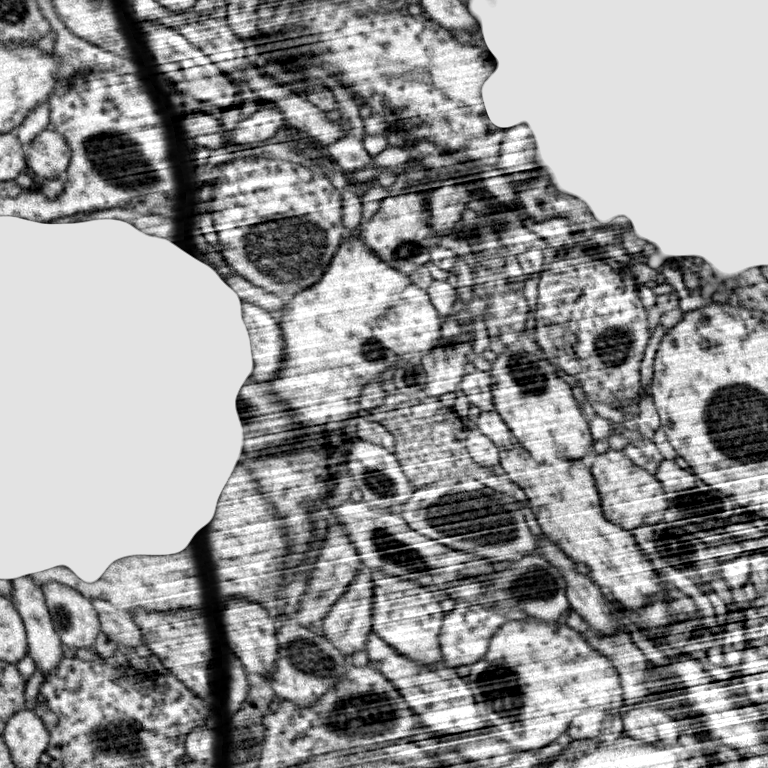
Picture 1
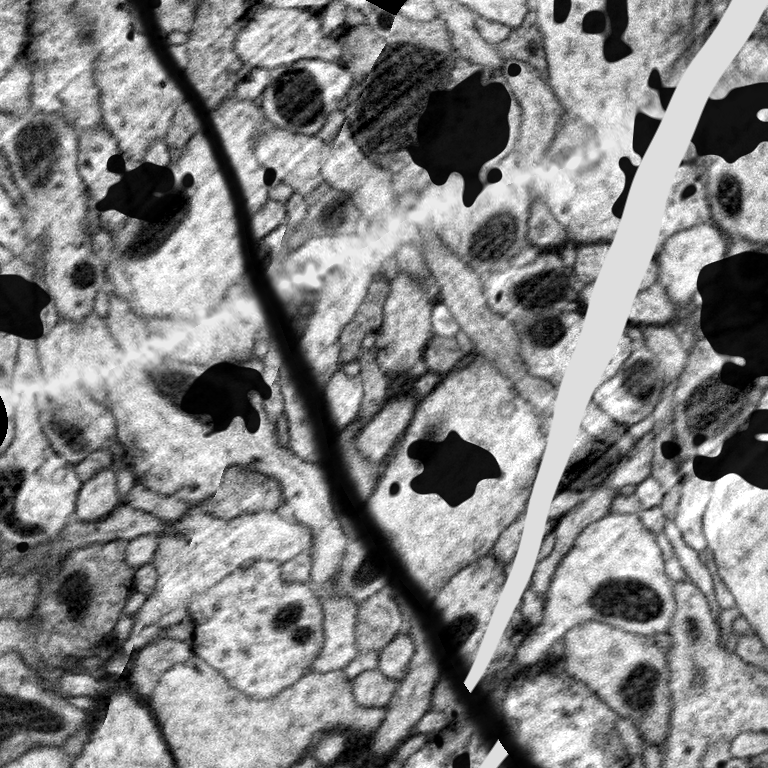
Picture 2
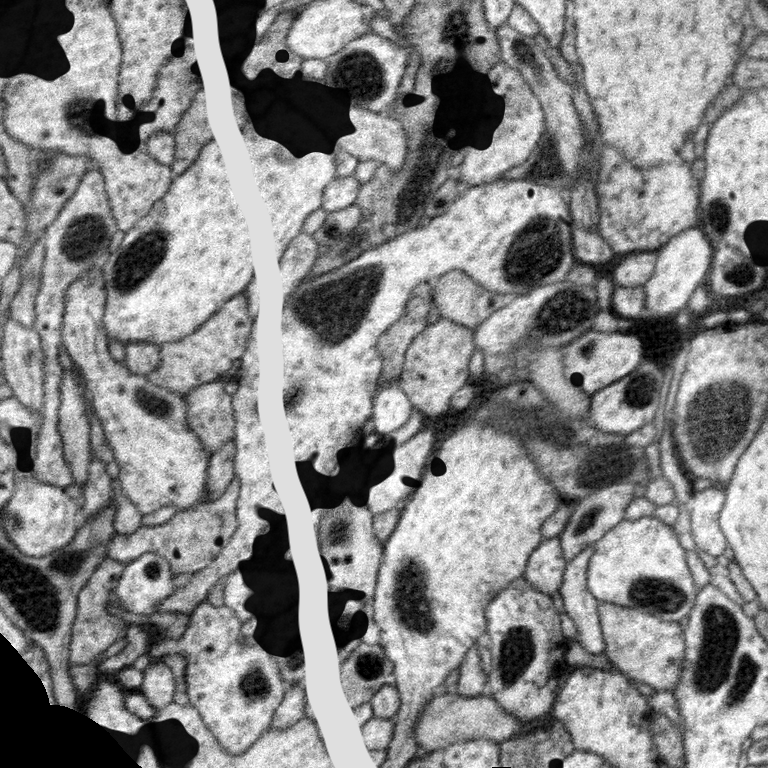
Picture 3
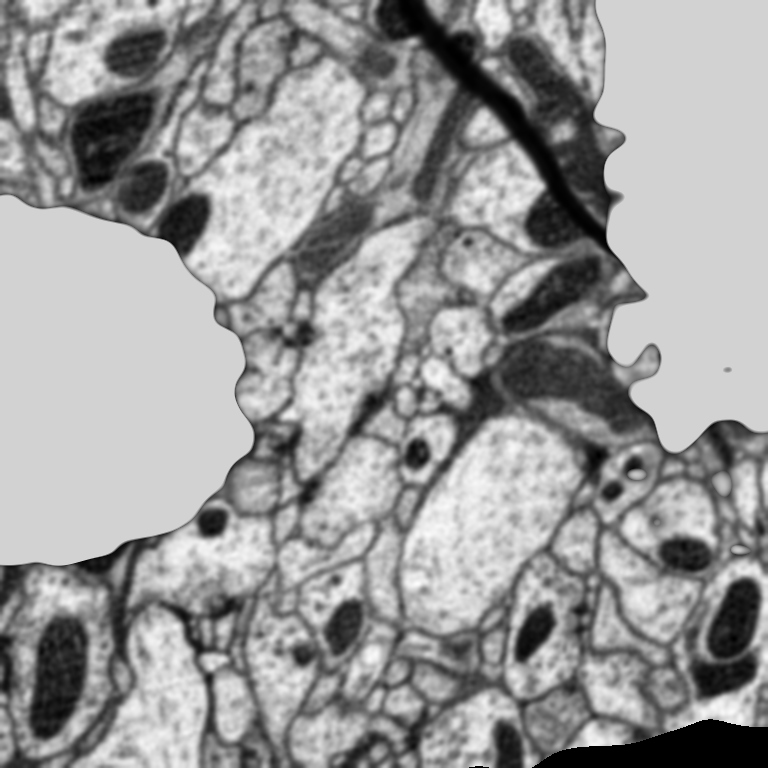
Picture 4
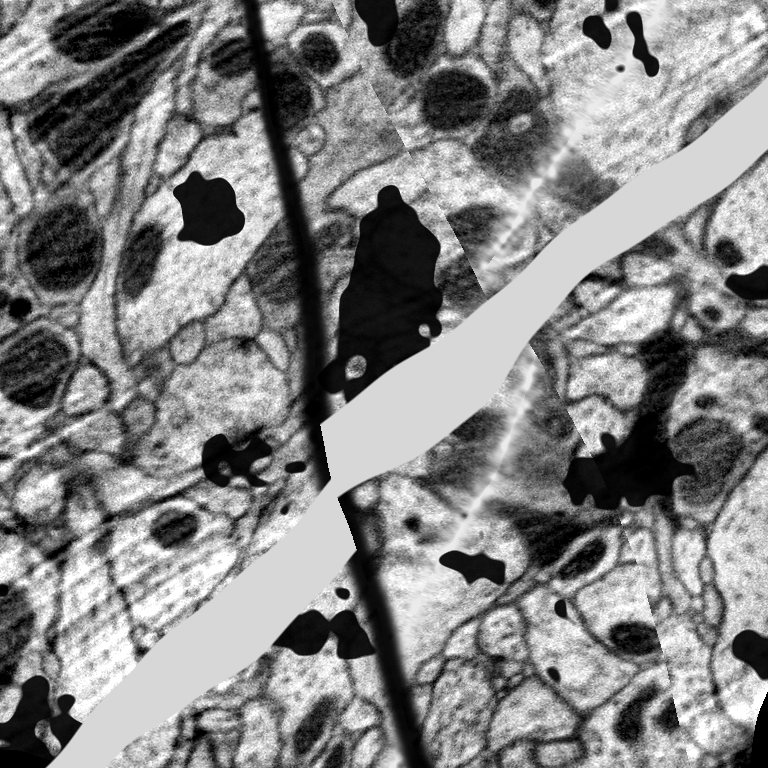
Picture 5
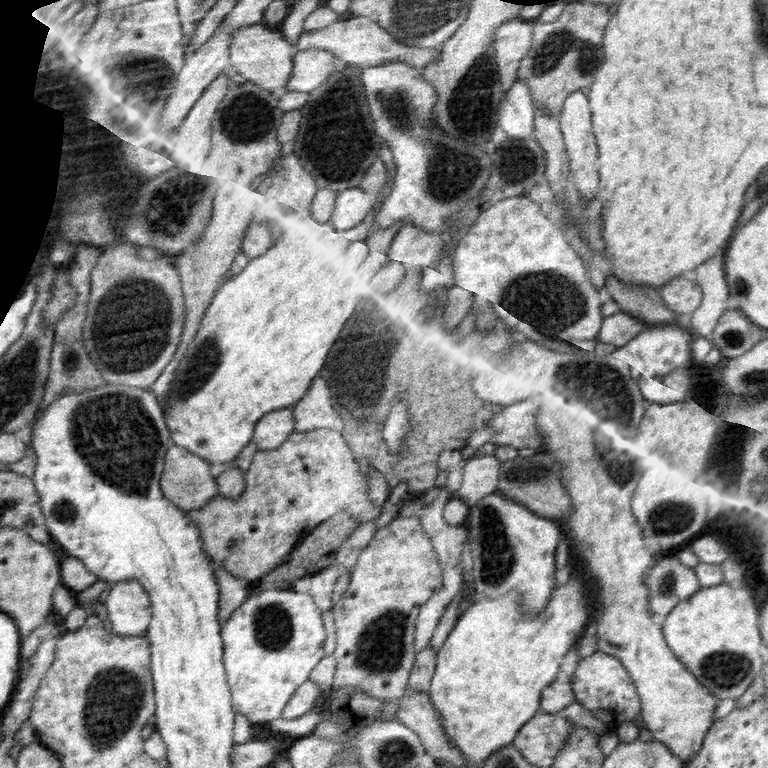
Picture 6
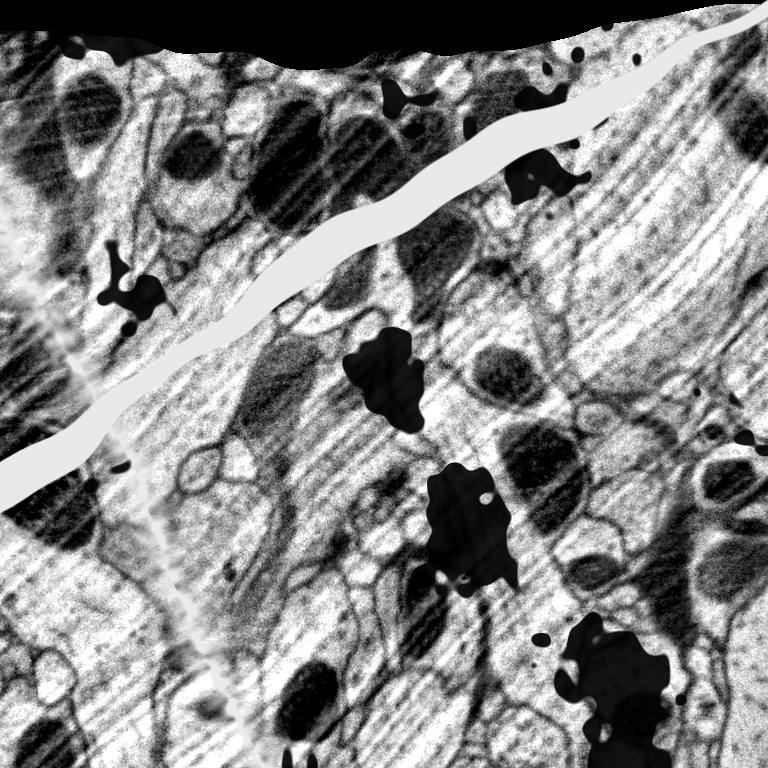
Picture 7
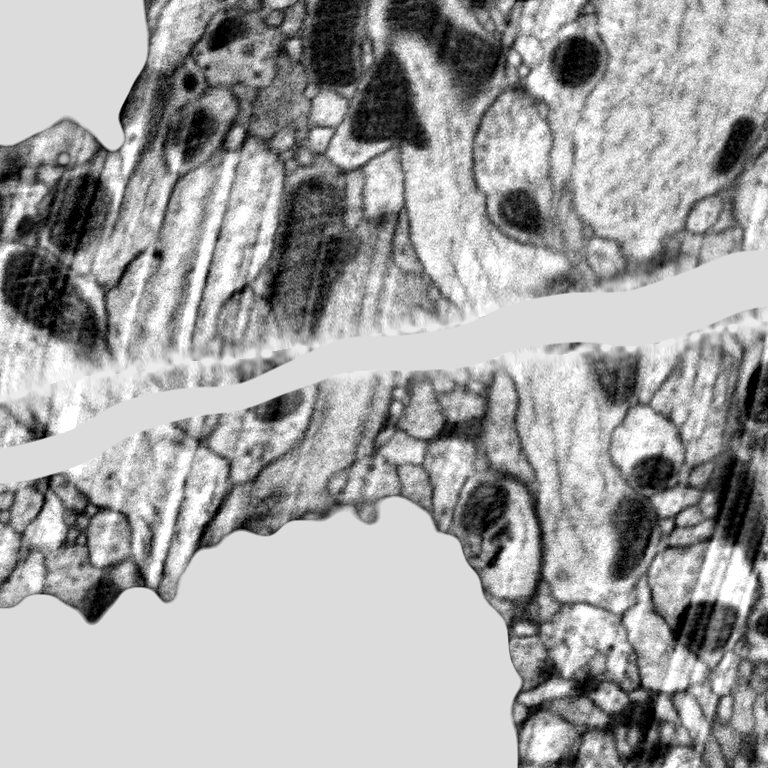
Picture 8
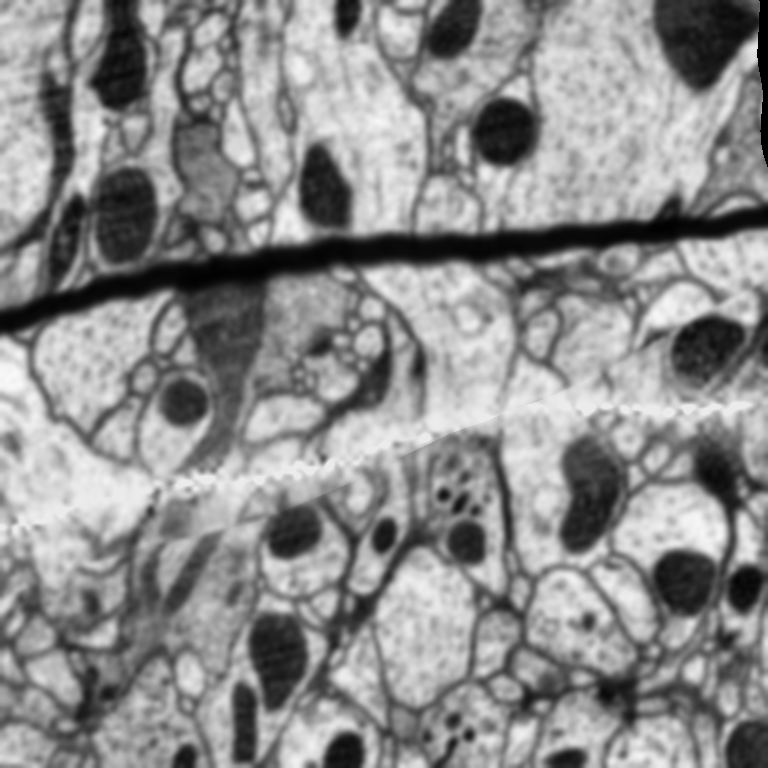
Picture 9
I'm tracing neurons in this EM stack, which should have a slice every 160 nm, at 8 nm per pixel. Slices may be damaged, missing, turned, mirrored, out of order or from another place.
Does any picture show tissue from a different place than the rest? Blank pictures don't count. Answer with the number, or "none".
1

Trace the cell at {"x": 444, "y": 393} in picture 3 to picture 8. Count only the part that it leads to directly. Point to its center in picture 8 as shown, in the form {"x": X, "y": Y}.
{"x": 424, "y": 419}

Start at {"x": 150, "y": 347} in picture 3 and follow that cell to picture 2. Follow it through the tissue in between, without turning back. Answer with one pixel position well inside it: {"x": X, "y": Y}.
{"x": 130, "y": 329}

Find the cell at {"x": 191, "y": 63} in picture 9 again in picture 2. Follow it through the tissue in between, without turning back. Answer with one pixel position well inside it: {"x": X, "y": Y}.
{"x": 280, "y": 36}

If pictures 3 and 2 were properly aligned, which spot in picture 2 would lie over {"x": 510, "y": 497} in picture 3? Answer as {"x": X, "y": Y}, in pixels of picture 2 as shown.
{"x": 485, "y": 485}

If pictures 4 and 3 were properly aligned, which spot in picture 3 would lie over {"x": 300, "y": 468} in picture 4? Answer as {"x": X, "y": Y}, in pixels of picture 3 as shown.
{"x": 248, "y": 518}

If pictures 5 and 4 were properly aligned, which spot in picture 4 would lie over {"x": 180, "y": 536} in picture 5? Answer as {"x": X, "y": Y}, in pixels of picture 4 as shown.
{"x": 231, "y": 530}

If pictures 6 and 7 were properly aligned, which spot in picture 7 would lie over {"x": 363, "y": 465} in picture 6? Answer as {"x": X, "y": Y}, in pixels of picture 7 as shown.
{"x": 279, "y": 507}

